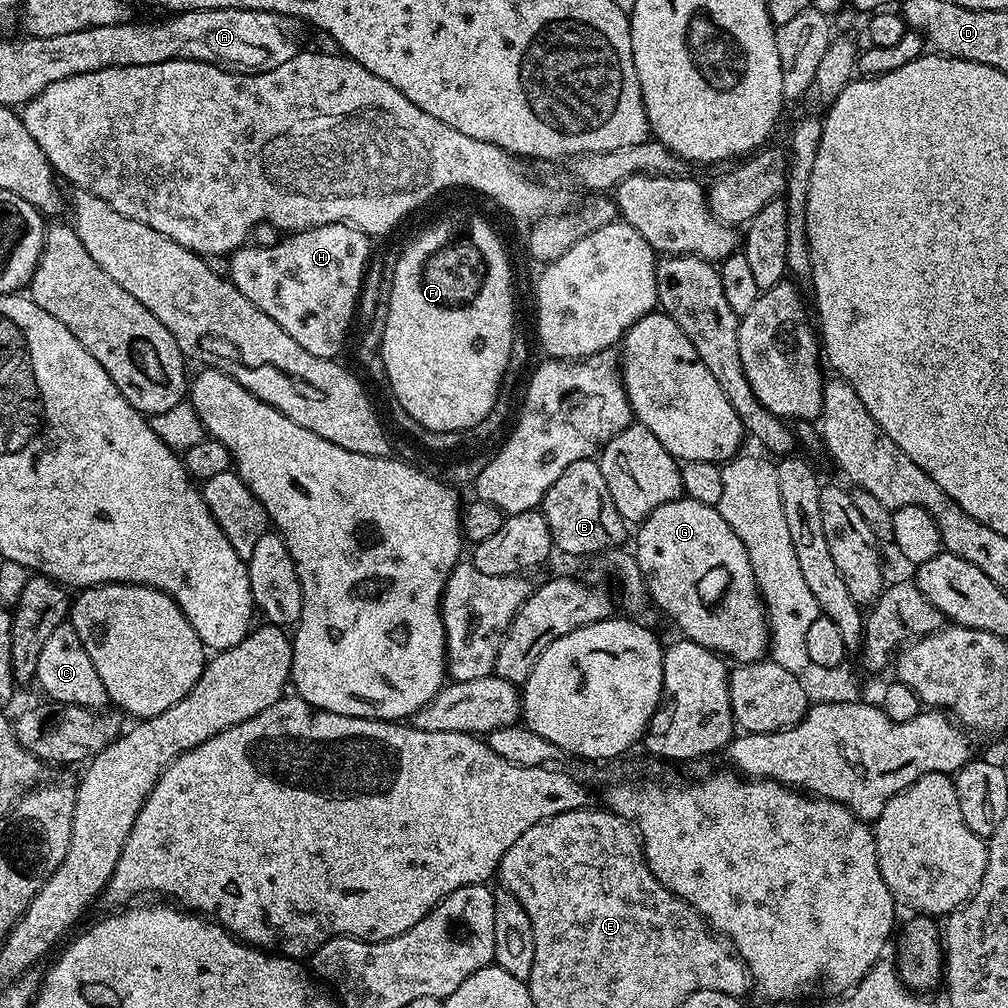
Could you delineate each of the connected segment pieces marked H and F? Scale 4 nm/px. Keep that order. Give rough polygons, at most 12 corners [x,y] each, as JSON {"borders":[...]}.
{"borders":[[[323,224],[237,248],[227,279],[302,350],[339,357],[370,238]],[[480,216],[399,249],[380,354],[428,431],[491,412],[518,327]]]}

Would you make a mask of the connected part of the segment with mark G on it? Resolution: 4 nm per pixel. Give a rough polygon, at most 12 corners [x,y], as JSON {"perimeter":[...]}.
{"perimeter":[[671,500],[634,532],[651,603],[736,664],[770,633],[719,507]]}

